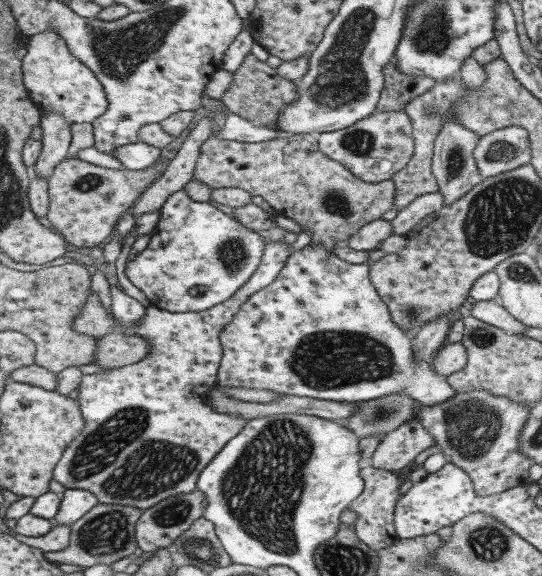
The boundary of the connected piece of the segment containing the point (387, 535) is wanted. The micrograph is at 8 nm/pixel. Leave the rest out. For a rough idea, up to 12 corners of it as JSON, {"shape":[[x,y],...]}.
{"shape":[[359,468],[362,492],[351,500],[356,538],[378,551],[397,538],[393,472]]}

